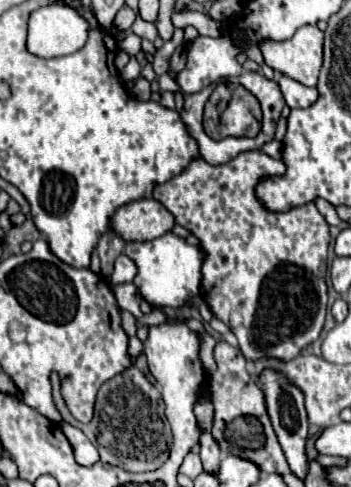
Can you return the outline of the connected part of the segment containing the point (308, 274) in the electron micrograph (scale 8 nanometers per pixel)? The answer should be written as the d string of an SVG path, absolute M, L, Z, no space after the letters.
M260 149L248 151L248 153L240 153L240 157L234 157L232 161L224 163L224 165L208 165L204 159L194 159L180 175L172 177L170 181L158 185L154 189L154 199L160 201L172 215L174 221L182 227L186 227L192 235L198 237L200 241L200 249L204 253L204 263L202 263L202 285L200 285L200 297L206 301L206 305L210 307L212 315L218 317L220 321L224 321L232 333L238 339L238 347L244 353L246 359L250 361L258 361L258 359L278 359L278 361L290 361L292 357L300 355L300 351L304 349L304 345L310 345L318 339L322 325L324 325L324 317L326 317L326 303L328 303L328 289L326 289L326 255L328 255L328 245L330 245L330 233L328 233L328 223L326 219L320 215L320 211L316 209L314 203L296 207L288 213L272 213L266 211L260 201L254 195L254 187L260 179L268 177L268 175L282 175L286 171L284 163L280 159L272 159L266 153L262 153Z

